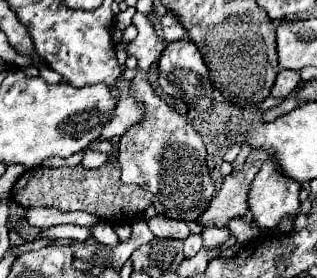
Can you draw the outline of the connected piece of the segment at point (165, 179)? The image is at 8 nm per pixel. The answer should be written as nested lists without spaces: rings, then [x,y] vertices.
[[[128,56],[126,68],[136,70],[130,86],[130,96],[142,102],[146,112],[142,122],[130,126],[120,136],[118,162],[122,166],[122,182],[138,184],[152,192],[154,208],[168,218],[196,220],[204,214],[216,192],[206,168],[204,142],[198,132],[188,124],[188,120],[184,120],[184,116],[180,116],[176,110],[160,100],[160,96],[152,90],[148,82],[148,72],[138,68],[136,58]]]

